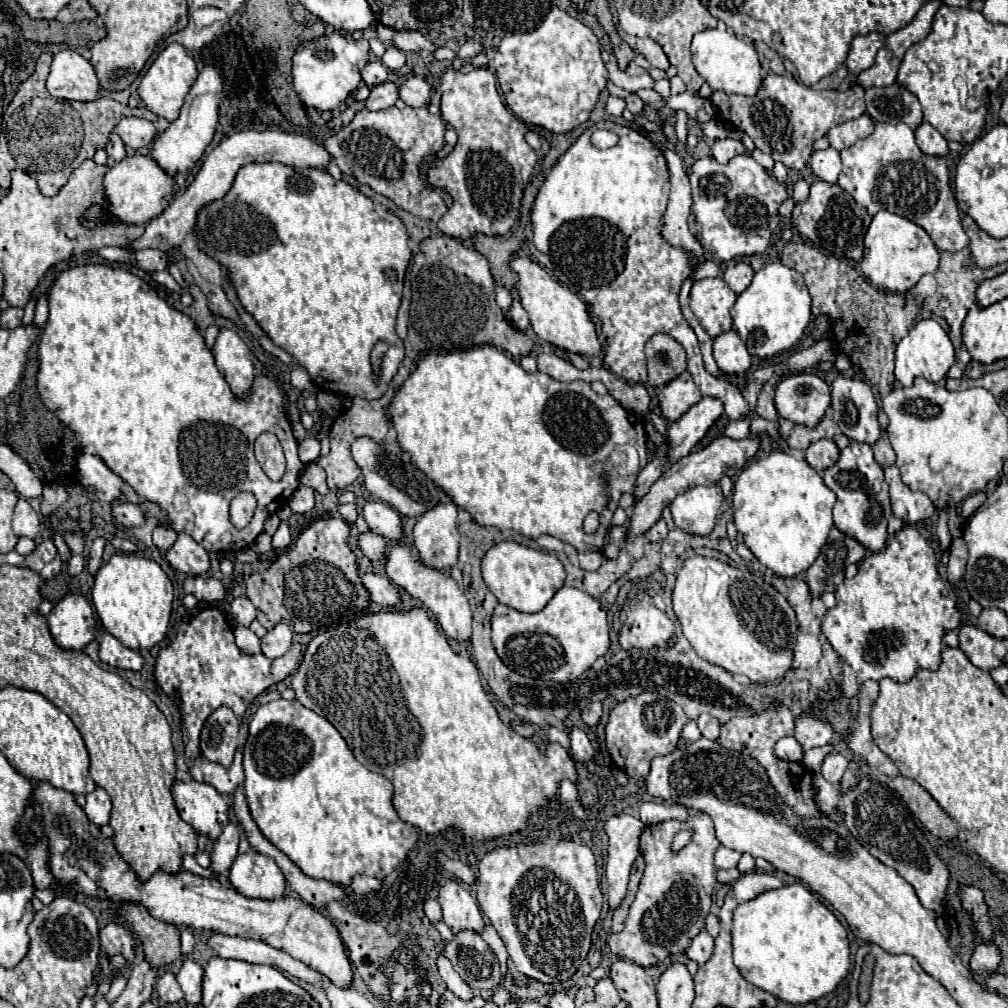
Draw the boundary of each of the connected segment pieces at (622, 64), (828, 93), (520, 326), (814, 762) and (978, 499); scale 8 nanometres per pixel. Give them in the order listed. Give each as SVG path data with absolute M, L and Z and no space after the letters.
M625 42L625 50L613 50L613 54L617 56L617 64L621 70L625 70L629 66L629 62L633 60L633 50L629 48L627 42Z
M767 74L767 78L763 80L759 92L755 96L737 96L737 94L725 94L725 92L713 92L711 102L717 106L717 112L731 120L731 124L743 128L751 140L755 142L755 146L767 154L771 154L771 158L777 162L783 162L787 168L791 170L803 170L813 154L813 142L821 136L825 136L829 132L829 128L843 124L847 120L859 118L861 114L865 114L865 88L855 84L849 90L841 92L841 90L813 90L801 82L797 82L793 76L783 74Z
M515 298L507 310L507 320L517 328L517 330L527 330L529 328L529 316L525 312L525 308L521 306L521 300Z
M827 744L827 746L823 746L823 748L813 748L813 750L809 750L809 752L805 754L805 758L803 758L805 766L807 766L811 772L819 772L821 762L823 762L823 758L829 754L831 748L833 748L833 744Z
M977 492L977 494L971 494L969 498L965 498L965 502L961 504L961 516L963 518L969 518L983 502L985 502L985 492Z

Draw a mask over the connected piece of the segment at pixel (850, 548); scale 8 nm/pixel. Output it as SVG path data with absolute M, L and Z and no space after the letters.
M833 526L827 542L821 548L821 554L805 572L811 594L821 596L823 592L833 592L843 582L845 566L859 564L865 554L867 548L863 544L859 544L855 538L845 536Z

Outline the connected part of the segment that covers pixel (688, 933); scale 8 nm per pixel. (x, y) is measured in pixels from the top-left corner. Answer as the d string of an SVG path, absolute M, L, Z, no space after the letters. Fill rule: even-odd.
M693 814L689 822L665 820L643 830L641 854L645 858L645 872L629 908L625 928L609 938L613 954L647 968L661 964L667 956L683 954L689 948L691 940L705 928L705 918L711 908L711 892L717 884L713 866L717 846L719 840L707 814ZM685 828L693 830L693 840L679 854L673 854L671 840Z

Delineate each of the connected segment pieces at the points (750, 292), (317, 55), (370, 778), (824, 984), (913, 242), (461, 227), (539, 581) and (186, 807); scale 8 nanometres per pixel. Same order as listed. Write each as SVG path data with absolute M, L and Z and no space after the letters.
M781 262L763 266L755 272L749 288L737 296L737 302L731 308L731 318L753 356L765 358L789 350L803 336L803 330L811 320L811 294L805 286L803 274Z
M333 32L329 36L305 40L293 56L295 92L299 94L305 106L313 106L319 112L333 110L341 106L353 90L357 90L361 82L361 70L367 66L367 62L369 62L369 44L365 38L353 40L351 36Z
M275 700L259 706L243 746L245 794L253 820L263 836L287 854L307 876L333 884L351 884L355 874L383 878L393 872L417 842L415 826L403 822L393 804L393 784L367 770L349 750L337 728L323 716L305 708L299 700Z
M795 882L767 890L733 912L733 962L741 976L789 1004L809 1004L833 992L851 966L849 940L841 922L819 898Z
M879 210L873 216L873 222L865 234L865 254L861 260L861 270L871 280L871 284L889 292L907 292L919 282L923 274L933 274L937 266L939 250L921 226L887 210Z
M475 68L467 74L447 70L439 78L437 92L441 92L441 116L447 124L453 124L459 138L447 158L432 158L425 174L428 184L445 188L453 196L453 206L437 226L457 240L465 240L475 232L487 236L507 234L517 220L523 188L537 164L535 150L525 142L527 126L505 108L497 92L497 78L487 68Z
M501 542L493 546L481 562L483 580L487 588L497 596L499 604L515 608L519 612L539 612L565 584L565 568L555 554L523 548L517 542Z
M177 780L171 792L181 818L191 824L199 836L215 840L227 826L229 806L213 786L195 780Z

